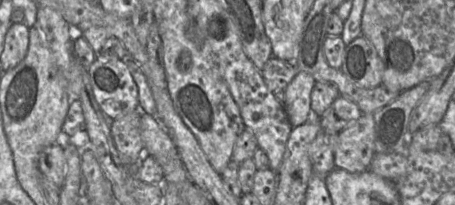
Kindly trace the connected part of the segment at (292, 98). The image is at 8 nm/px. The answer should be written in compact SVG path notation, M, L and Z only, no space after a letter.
M299 70L285 88L284 108L293 127L311 117L311 93L316 82L311 74Z

